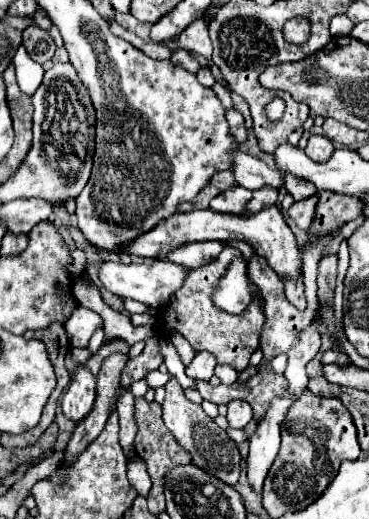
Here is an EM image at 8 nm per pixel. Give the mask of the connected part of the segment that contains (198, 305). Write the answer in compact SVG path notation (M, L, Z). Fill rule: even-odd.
M227 246L213 264L207 264L207 266L199 268L197 272L191 270L185 284L175 292L177 302L167 304L159 310L159 316L157 316L159 320L157 320L155 328L163 336L181 332L189 340L189 344L193 346L195 352L207 350L217 358L217 364L227 364L227 366L235 368L237 372L243 372L249 364L249 356L259 346L261 328L265 324L263 298L255 296L255 300L251 300L251 304L247 306L247 312L241 312L239 316L233 316L229 312L223 312L221 308L215 308L215 304L211 300L219 280L223 278L223 272L227 272L227 264L231 264L231 260L235 256L241 256L241 252L233 246ZM259 322L261 322L261 326L257 326Z

